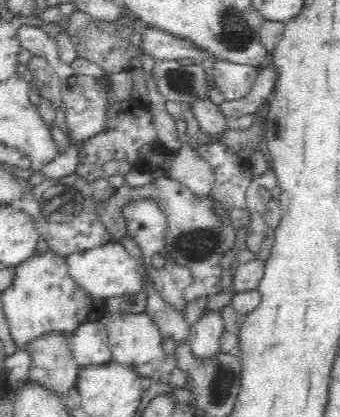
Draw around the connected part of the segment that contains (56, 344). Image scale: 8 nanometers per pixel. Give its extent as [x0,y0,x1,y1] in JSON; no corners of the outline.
[26,335,81,400]

